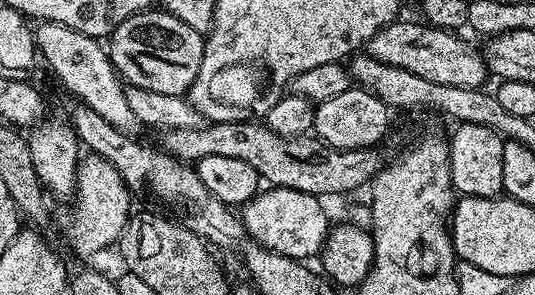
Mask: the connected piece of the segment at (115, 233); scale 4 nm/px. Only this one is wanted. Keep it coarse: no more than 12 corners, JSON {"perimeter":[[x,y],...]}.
{"perimeter":[[114,164],[76,167],[68,242],[88,258],[119,243],[132,198]]}

